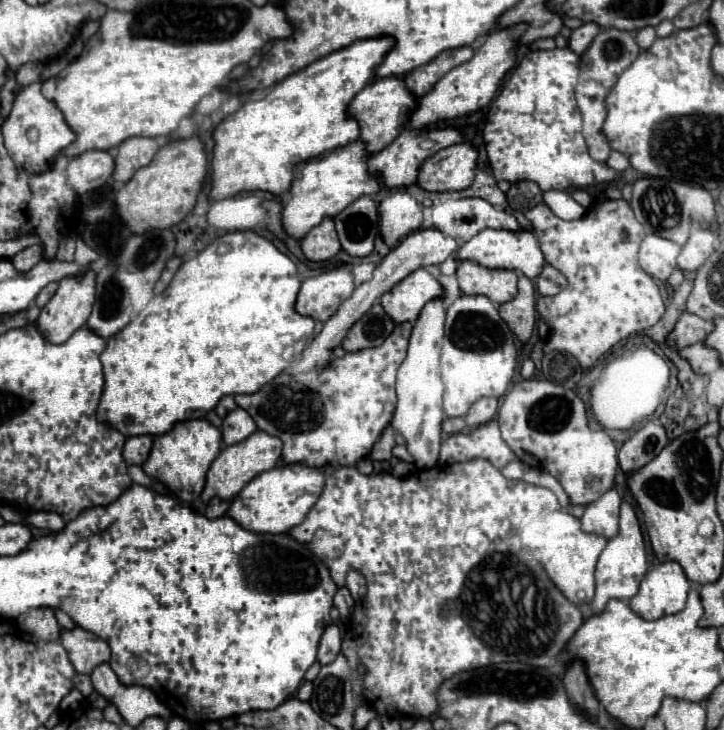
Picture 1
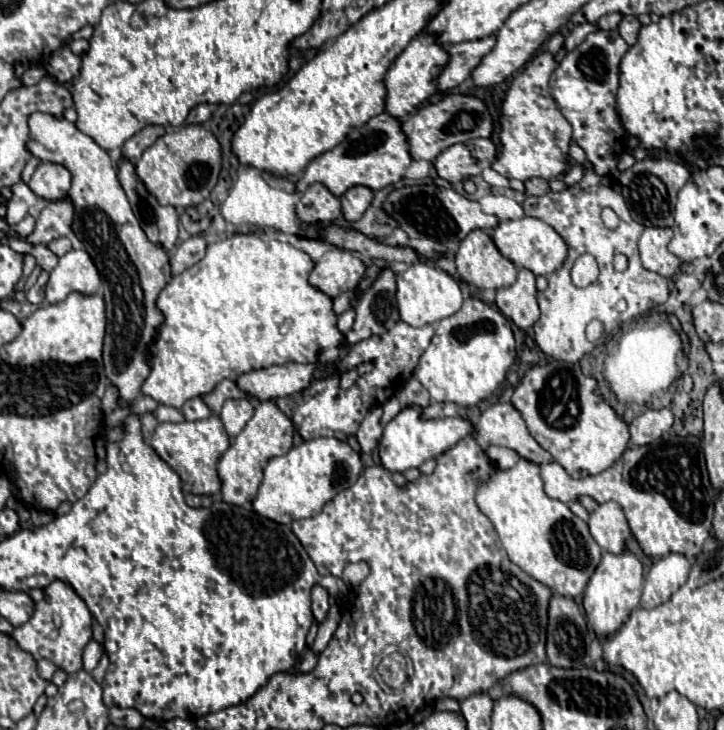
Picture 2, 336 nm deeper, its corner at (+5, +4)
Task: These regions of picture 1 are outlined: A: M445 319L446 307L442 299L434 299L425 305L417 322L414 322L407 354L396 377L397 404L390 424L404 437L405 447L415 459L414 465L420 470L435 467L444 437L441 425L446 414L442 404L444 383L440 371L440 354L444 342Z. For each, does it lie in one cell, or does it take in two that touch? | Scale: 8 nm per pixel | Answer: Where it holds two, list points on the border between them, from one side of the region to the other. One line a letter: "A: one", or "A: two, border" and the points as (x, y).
A: one

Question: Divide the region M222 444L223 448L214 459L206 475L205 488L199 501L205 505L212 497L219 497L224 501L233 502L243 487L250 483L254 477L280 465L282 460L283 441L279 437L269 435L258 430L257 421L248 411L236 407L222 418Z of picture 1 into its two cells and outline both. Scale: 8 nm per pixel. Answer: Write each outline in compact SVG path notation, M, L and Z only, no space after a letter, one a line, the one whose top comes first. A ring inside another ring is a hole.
M240 407L229 412L222 420L223 426L220 430L222 431L223 446L240 443L258 431L257 421L252 418L248 411Z
M261 430L255 431L240 443L223 446L207 472L205 488L203 488L199 501L205 505L212 497L219 497L224 501L233 502L233 499L237 497L243 487L250 483L259 473L280 465L282 448L283 441L280 441L279 437L269 435L269 433Z

